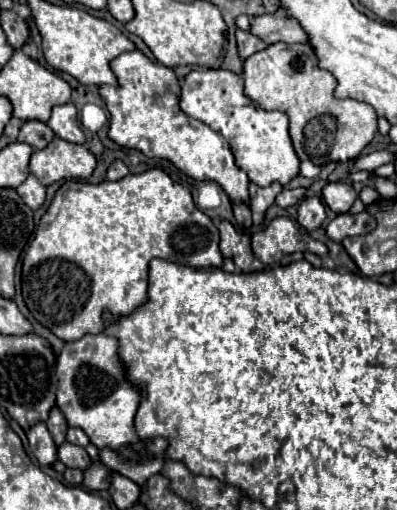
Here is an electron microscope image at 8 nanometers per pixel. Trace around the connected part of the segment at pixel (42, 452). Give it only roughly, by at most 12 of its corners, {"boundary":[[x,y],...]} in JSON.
{"boundary":[[44,423],[26,433],[40,465],[58,461],[56,443]]}

